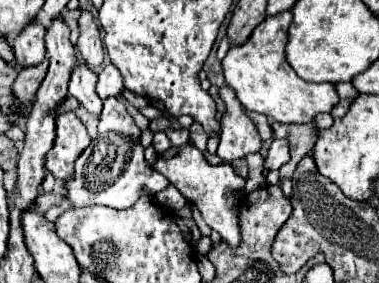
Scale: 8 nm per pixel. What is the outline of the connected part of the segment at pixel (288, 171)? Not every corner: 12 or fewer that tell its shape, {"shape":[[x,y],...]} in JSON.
{"shape":[[272,123],[274,137],[290,142],[290,161],[280,183],[291,179],[302,157],[316,143],[312,125]]}

